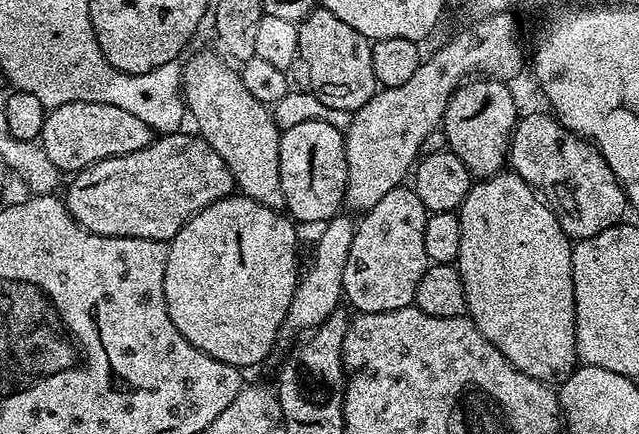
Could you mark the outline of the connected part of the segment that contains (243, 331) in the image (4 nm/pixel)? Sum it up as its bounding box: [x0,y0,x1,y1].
[164,195,298,367]

